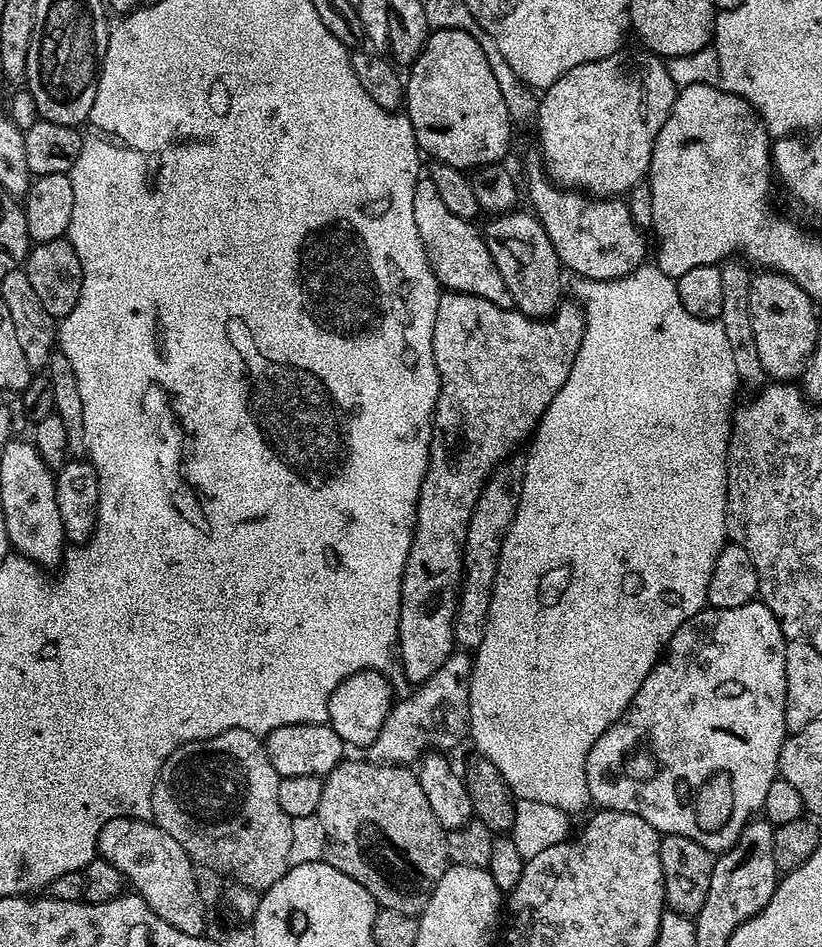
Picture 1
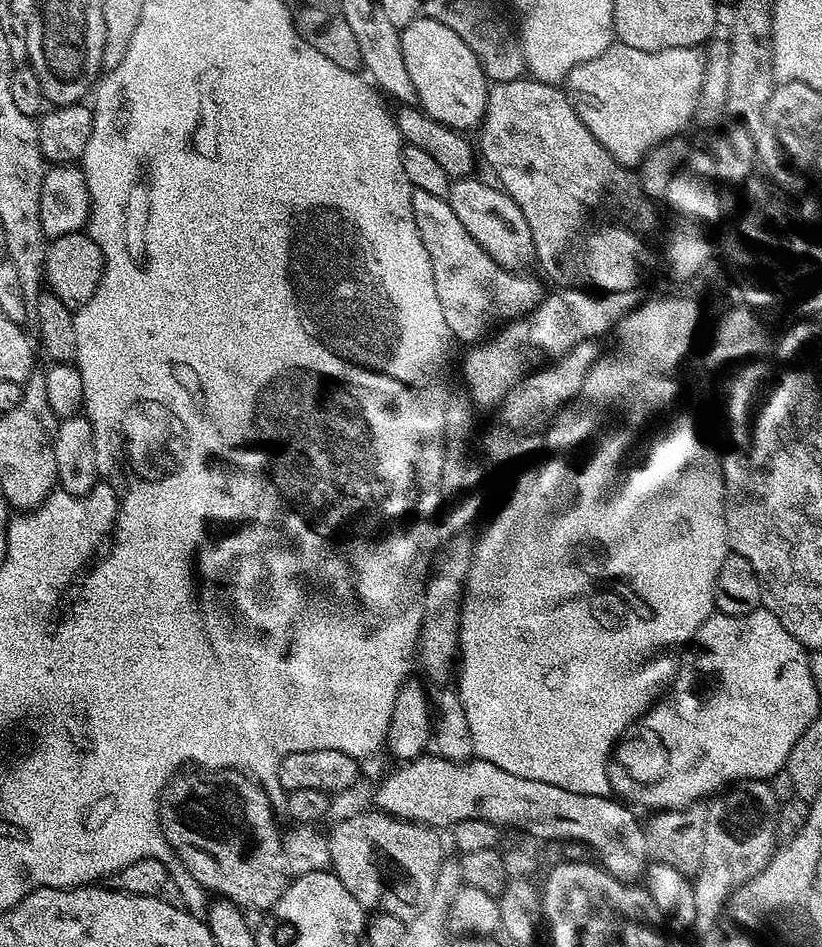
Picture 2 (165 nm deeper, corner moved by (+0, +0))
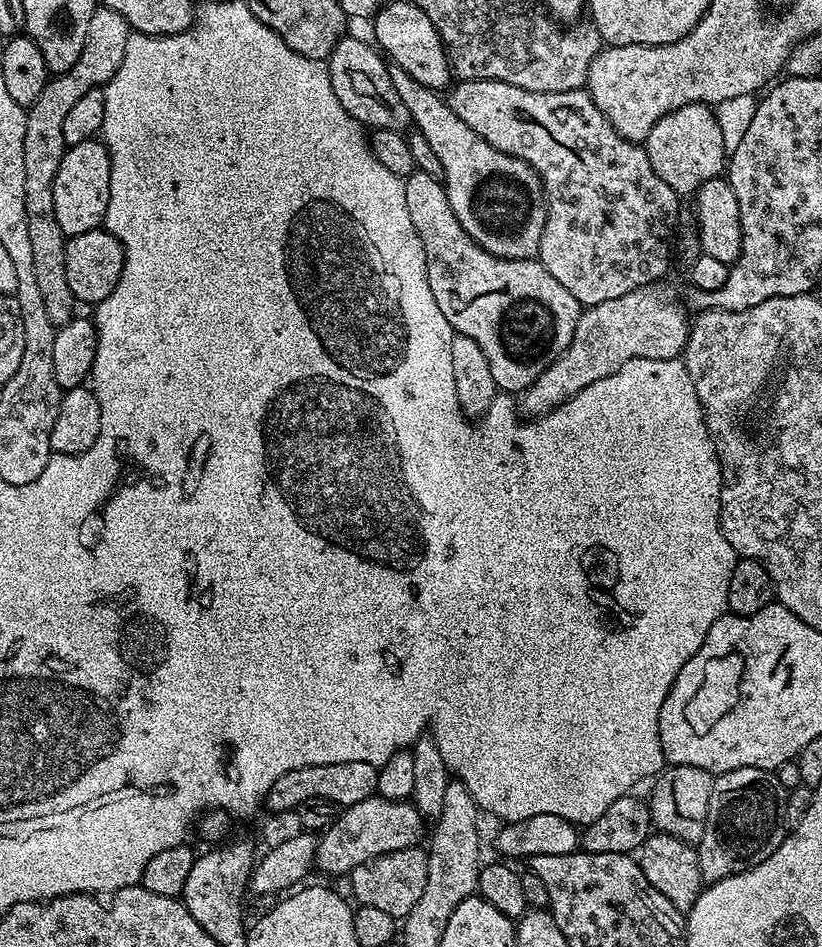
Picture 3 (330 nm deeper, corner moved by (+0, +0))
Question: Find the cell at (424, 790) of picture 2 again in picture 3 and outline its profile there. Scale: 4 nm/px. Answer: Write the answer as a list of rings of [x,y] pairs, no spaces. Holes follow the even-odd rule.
[[[378,795],[371,796],[343,809],[337,815],[336,821],[322,833],[316,851],[315,867],[332,876],[347,877],[358,866],[376,856],[417,847],[421,843],[420,831],[424,824],[425,817],[408,800],[387,800]]]

